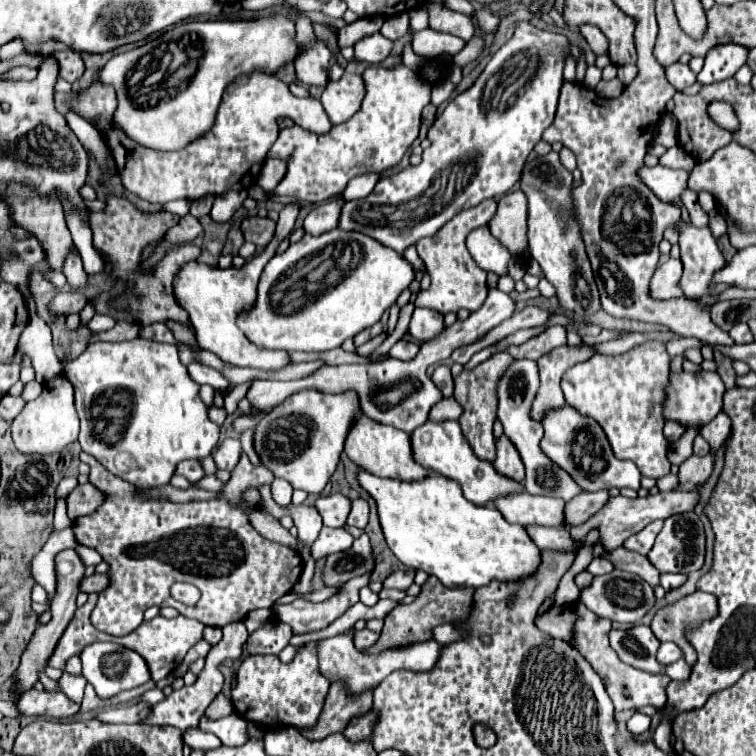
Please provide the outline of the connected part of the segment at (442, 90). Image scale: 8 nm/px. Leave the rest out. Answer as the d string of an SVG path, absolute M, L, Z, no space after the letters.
M444 80L444 82L436 84L436 86L432 86L431 103L434 104L434 106L440 106L442 102L446 102L446 100L452 96L454 88L456 88L456 84L452 84L450 80Z

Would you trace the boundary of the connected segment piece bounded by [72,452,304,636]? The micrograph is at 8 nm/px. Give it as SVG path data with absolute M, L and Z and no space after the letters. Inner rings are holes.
M80 452L80 462L86 462L90 466L88 480L106 496L106 500L92 514L76 518L72 524L72 532L78 544L94 548L110 568L106 572L110 578L110 586L100 592L98 604L92 610L92 624L100 632L112 636L130 634L142 624L142 616L150 606L172 606L182 616L200 620L206 626L222 628L224 624L244 620L250 610L270 608L278 598L288 594L298 582L304 568L300 554L294 548L282 546L278 542L270 542L264 536L260 536L252 528L248 516L234 506L236 502L242 502L242 492L248 486L260 488L262 484L270 484L274 480L268 468L252 466L246 454L242 454L238 466L234 468L232 480L222 490L224 494L222 498L210 502L186 502L186 504L166 502L164 498L136 498L136 486L124 482L118 476L112 476L94 456ZM174 582L190 582L196 588L200 588L202 592L200 602L190 608L172 600L170 586Z

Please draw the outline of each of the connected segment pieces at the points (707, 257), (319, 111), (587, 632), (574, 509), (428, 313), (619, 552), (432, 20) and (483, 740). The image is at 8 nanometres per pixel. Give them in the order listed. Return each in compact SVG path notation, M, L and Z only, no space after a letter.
M680 218L678 226L678 244L680 244L680 260L684 264L684 276L680 286L684 296L702 296L702 294L718 294L726 290L726 286L710 286L710 278L716 270L720 270L726 260L716 246L716 238L710 228L696 228L690 220Z
M260 72L236 78L226 88L216 114L216 122L206 132L206 136L192 140L188 148L174 152L144 148L132 142L124 134L124 130L114 124L118 100L116 90L110 84L102 84L98 80L88 88L82 88L76 94L68 96L66 106L74 114L82 116L86 122L100 128L106 146L110 148L112 158L116 162L122 186L128 192L140 196L142 200L158 204L166 204L178 198L194 202L204 198L206 194L218 196L228 190L248 190L252 184L256 184L266 154L278 138L278 118L290 118L294 120L294 124L316 134L324 134L332 128L332 122L328 120L328 114L324 114L324 108L318 98L296 98L278 76Z
M578 602L578 622L574 628L574 648L592 664L596 674L602 678L608 696L614 702L616 710L636 710L642 706L654 706L654 708L664 708L666 704L666 684L670 682L668 674L650 674L650 672L640 672L616 656L616 652L608 644L608 632L610 632L610 620L604 620L596 616L592 610L588 610L584 604Z
M606 490L582 492L576 498L572 498L564 508L564 516L568 516L568 528L586 522L608 502L608 498L610 498L610 494Z
M416 308L410 320L410 334L416 340L432 340L444 330L444 316L440 316L436 310L430 308Z
M622 546L608 552L608 556L602 556L606 560L610 560L616 568L620 570L626 570L626 572L632 572L632 574L638 574L640 578L644 578L650 586L656 586L658 584L658 576L660 572L650 564L650 560L638 552L632 552L632 550L624 550Z
M426 2L425 7L429 14L429 27L438 32L454 34L462 40L470 40L476 32L476 24L472 16L460 12L450 12L443 3Z
M474 724L474 740L482 748L490 748L492 744L496 744L496 734L486 724Z

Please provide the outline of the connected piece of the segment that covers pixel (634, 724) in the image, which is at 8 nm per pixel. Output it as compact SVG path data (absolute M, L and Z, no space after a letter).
M636 712L628 722L626 722L628 730L648 730L650 728L650 718L646 714Z

